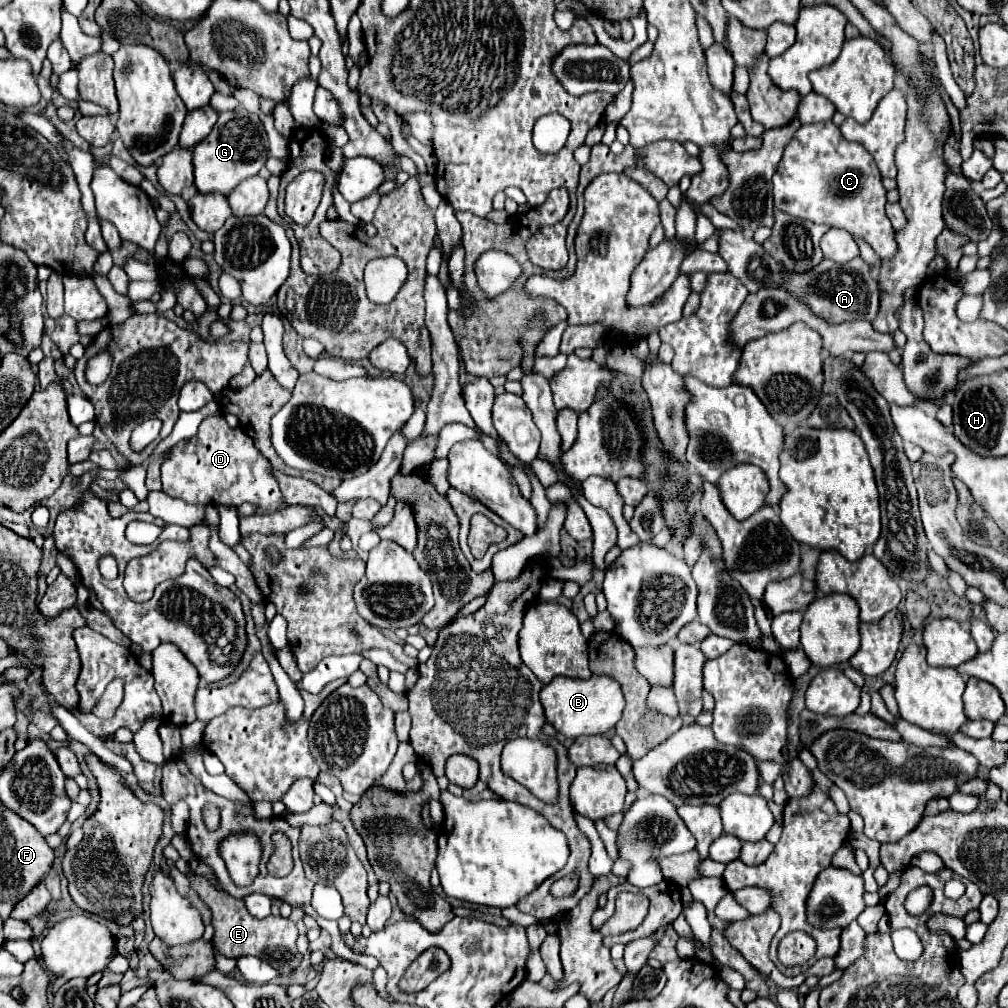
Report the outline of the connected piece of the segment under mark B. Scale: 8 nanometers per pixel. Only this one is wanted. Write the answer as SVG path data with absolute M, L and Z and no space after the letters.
M555 677L541 689L541 705L545 709L547 723L551 723L561 735L577 739L581 735L605 735L621 719L625 699L621 687L611 677L591 677L587 681L571 677Z

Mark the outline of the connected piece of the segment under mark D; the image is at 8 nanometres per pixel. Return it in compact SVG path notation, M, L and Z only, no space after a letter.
M221 415L205 419L195 437L171 447L167 459L161 463L161 481L167 495L183 499L189 505L239 507L251 503L257 515L287 507L271 463L257 451L253 439L241 427L231 429Z

